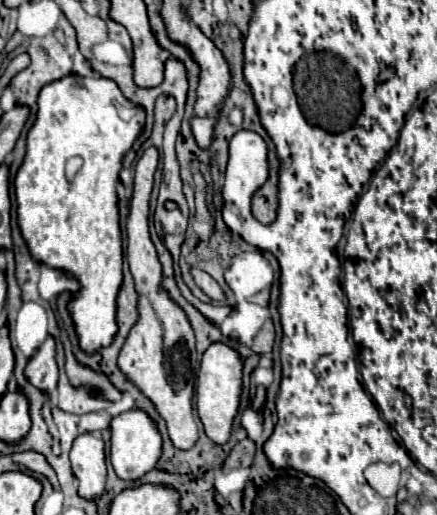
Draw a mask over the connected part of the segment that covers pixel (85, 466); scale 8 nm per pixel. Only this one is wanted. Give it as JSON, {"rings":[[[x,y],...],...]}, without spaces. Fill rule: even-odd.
{"rings":[[[83,433],[73,441],[71,465],[75,477],[79,479],[81,497],[93,499],[105,491],[105,443],[99,433]]]}

